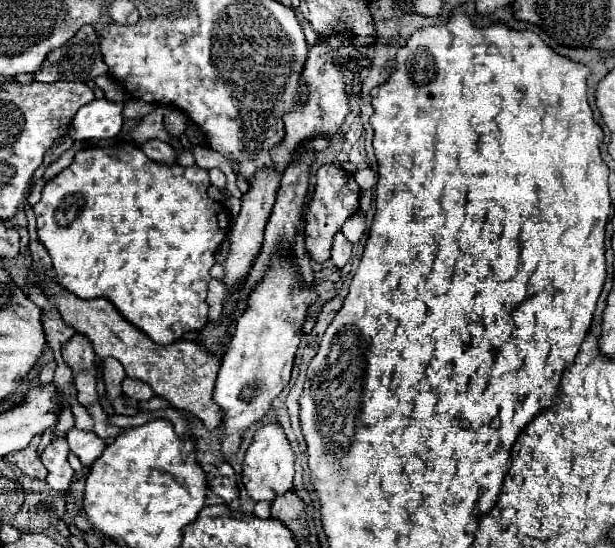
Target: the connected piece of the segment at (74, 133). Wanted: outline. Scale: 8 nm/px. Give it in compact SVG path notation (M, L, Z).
M93 99L89 105L83 105L77 115L73 117L69 125L69 135L75 141L87 141L87 139L111 139L119 135L123 127L123 103L111 103L107 99Z

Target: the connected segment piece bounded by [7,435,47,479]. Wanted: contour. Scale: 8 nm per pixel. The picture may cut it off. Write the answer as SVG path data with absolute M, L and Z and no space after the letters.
M33 437L33 441L23 449L23 451L17 451L17 453L9 453L7 455L7 463L19 467L25 475L33 477L33 479L45 479L47 477L47 469L43 467L43 463L39 461L37 457L37 445L39 445L41 437Z

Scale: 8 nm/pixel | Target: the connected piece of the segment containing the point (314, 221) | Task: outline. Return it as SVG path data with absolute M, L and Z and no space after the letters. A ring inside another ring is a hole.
M327 163L317 169L317 183L315 183L315 197L309 201L305 211L305 249L309 257L317 263L329 259L331 243L335 233L341 231L343 223L359 209L359 185L355 183L353 175Z

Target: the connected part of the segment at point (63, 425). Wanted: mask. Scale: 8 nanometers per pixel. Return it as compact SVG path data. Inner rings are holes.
M65 407L65 409L63 409L63 413L61 413L61 417L59 417L57 429L55 429L55 433L53 433L53 441L57 441L57 439L65 439L67 431L69 431L69 429L73 429L73 427L75 427L73 413L71 413L71 409L69 409L69 407Z

